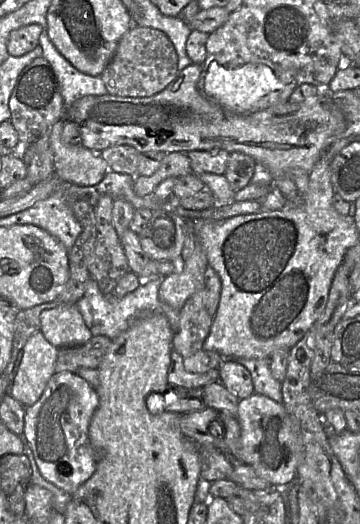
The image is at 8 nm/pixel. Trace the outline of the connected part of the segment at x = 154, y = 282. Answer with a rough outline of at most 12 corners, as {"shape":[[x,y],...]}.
{"shape":[[162,278],[143,280],[118,298],[85,282],[92,308],[92,335],[113,339],[135,313],[168,315],[173,331],[180,310],[160,301]]}

